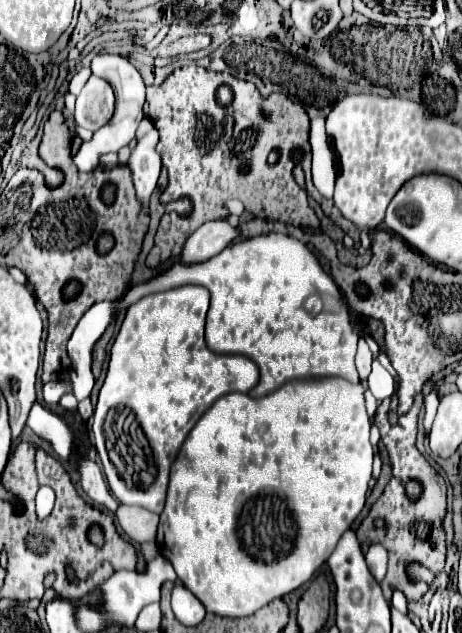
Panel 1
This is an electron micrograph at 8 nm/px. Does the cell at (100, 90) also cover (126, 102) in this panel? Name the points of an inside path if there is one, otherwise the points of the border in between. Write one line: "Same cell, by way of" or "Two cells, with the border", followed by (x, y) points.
Two cells, with the border (92, 75), (104, 78), (111, 85), (116, 96), (114, 114), (111, 121), (94, 133)

